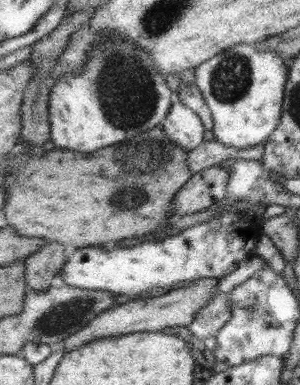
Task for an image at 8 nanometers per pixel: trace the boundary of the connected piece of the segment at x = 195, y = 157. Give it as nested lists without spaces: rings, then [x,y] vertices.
[[[213,138],[202,142],[196,149],[189,150],[188,161],[194,174],[215,165],[220,165],[224,160],[240,158],[243,160],[256,160],[261,163],[264,157],[264,148],[265,144],[260,144],[250,149],[236,149]]]

